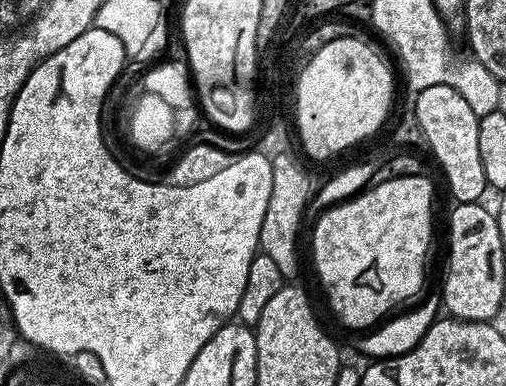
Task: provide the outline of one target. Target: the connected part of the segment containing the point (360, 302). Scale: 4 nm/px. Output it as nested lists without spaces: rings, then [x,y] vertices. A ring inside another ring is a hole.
[[[423,173],[416,176],[396,177],[392,181],[384,181],[384,185],[370,185],[357,195],[351,196],[332,207],[321,212],[314,222],[314,271],[326,290],[326,299],[334,310],[334,315],[346,327],[364,327],[370,329],[381,324],[393,312],[397,303],[410,299],[422,287],[426,279],[426,254],[430,251],[430,222],[434,219],[434,187],[430,184],[429,174]]]

